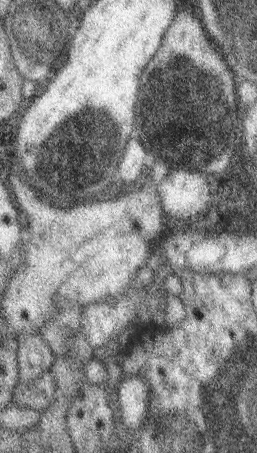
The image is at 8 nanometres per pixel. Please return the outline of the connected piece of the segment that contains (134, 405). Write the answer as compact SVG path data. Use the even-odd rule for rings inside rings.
M131 375L117 382L115 388L116 402L120 419L125 430L138 430L149 413L146 409L148 387L142 377Z

